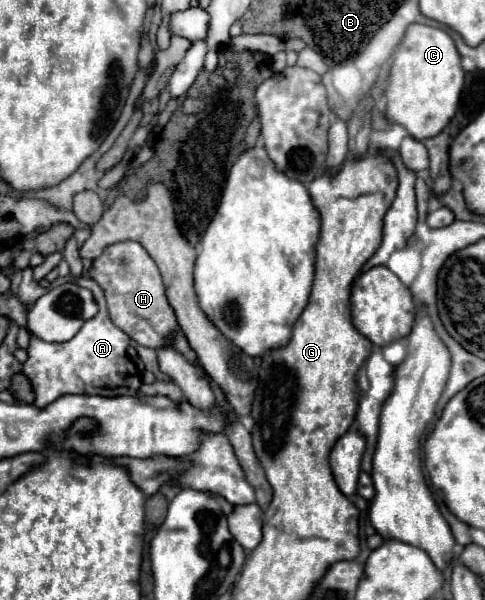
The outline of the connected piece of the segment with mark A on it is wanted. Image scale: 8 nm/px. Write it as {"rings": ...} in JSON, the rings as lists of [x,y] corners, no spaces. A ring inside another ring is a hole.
{"rings":[[[77,278],[74,282],[78,282],[79,286],[92,292],[100,306],[100,318],[86,320],[84,326],[80,328],[80,332],[68,342],[44,342],[36,336],[30,338],[28,360],[24,362],[22,372],[30,378],[34,394],[38,394],[34,404],[38,408],[44,408],[64,394],[98,394],[98,396],[164,394],[164,396],[180,402],[184,398],[184,394],[180,392],[180,388],[176,384],[170,384],[170,382],[144,384],[140,380],[140,374],[138,374],[136,366],[128,360],[128,352],[126,352],[126,348],[130,344],[130,336],[112,324],[101,287],[91,278]]]}

